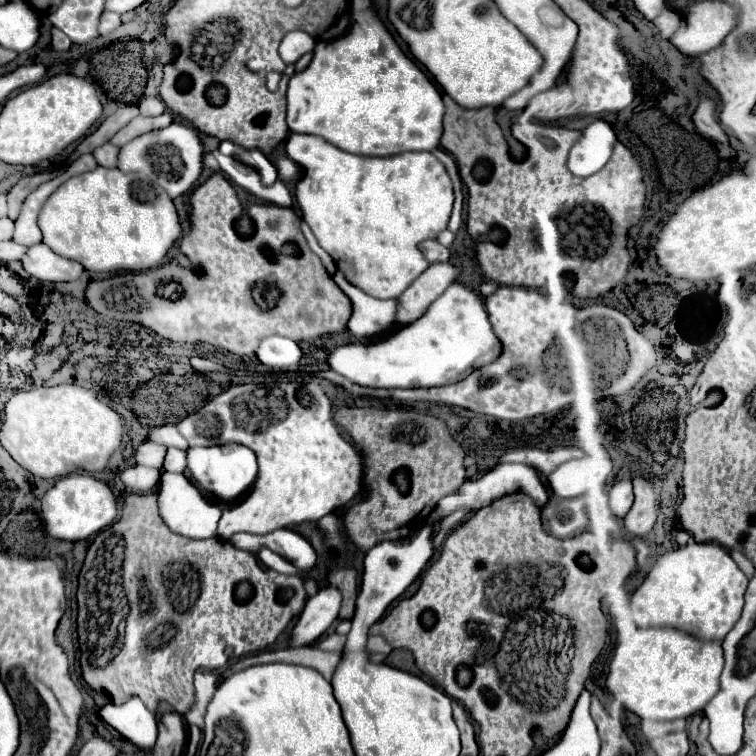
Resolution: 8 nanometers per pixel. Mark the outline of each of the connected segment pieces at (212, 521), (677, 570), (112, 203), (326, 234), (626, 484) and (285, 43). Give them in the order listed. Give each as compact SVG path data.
M162 472L156 494L158 494L158 514L160 518L164 518L166 526L172 532L194 540L216 536L216 526L222 516L222 508L218 504L210 504L184 474Z
M690 540L686 546L666 552L656 560L642 586L632 594L630 614L640 628L678 628L698 640L720 642L740 618L746 586L748 578L726 548L714 542L698 544Z
M102 166L62 184L46 200L38 226L44 244L56 254L80 262L90 272L158 268L172 244L182 236L178 212L156 182L146 174L124 174L118 168Z
M290 134L286 152L300 170L294 194L302 218L318 238L320 246L334 258L348 282L374 298L398 298L430 266L418 244L428 238L438 238L450 220L454 194L442 162L438 162L432 152L402 152L388 158L358 156L332 146L320 136L308 134Z
M620 480L610 490L610 508L618 518L624 518L632 506L634 494L632 494L632 482Z
M288 32L280 44L280 56L286 64L294 64L302 54L314 50L316 40L306 32Z

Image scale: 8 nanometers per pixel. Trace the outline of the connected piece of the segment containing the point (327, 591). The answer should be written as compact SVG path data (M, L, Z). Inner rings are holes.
M322 588L316 596L306 600L306 606L294 624L288 648L302 648L314 644L338 618L342 596L336 588Z

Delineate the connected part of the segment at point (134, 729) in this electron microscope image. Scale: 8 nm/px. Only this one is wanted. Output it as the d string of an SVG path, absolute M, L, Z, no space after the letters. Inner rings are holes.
M130 698L120 706L106 704L100 708L100 718L138 748L152 748L156 742L156 716L140 698Z

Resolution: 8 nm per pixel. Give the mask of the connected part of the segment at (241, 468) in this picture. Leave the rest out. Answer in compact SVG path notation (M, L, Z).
M224 444L224 446L212 446L212 448L188 448L186 450L188 460L188 474L194 480L194 484L210 494L214 494L222 502L234 502L238 496L242 496L256 478L256 456L250 448L242 444Z

